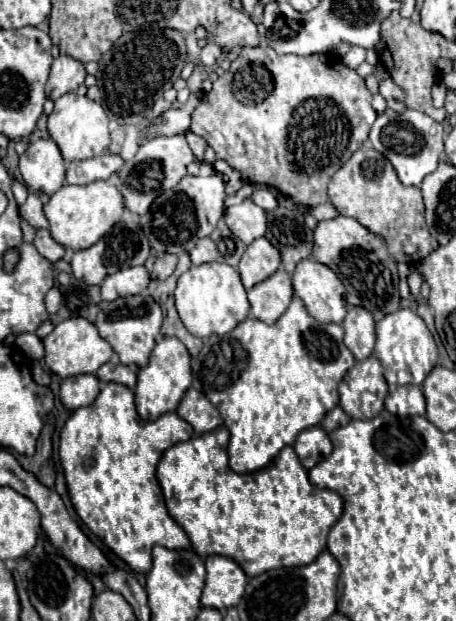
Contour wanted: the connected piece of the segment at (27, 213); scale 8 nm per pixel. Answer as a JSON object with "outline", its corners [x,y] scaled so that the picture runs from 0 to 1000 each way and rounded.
{"outline":[[[68,309],[64,319],[42,332],[42,338],[46,338],[50,354],[59,354],[77,370],[103,364],[103,351],[99,351],[99,345],[94,345],[94,329],[90,329],[86,312]]]}

